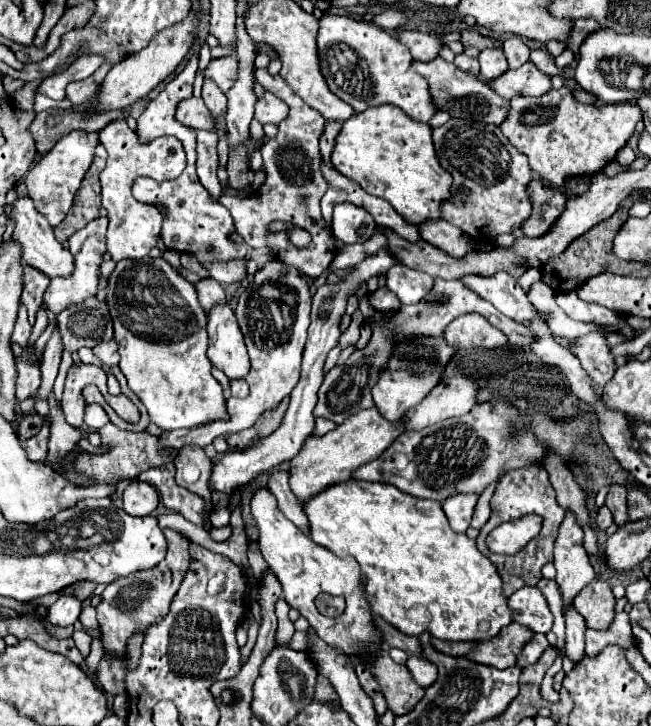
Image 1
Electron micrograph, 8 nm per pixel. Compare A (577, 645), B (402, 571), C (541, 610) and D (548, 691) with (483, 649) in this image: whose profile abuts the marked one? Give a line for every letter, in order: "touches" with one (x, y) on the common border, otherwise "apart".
A: apart
B: touches (497, 634)
C: touches (524, 625)
D: apart

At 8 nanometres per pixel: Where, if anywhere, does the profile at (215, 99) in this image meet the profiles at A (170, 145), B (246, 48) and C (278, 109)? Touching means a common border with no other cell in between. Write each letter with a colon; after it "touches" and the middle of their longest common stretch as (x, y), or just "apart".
A: apart
B: touches (226, 102)
C: apart

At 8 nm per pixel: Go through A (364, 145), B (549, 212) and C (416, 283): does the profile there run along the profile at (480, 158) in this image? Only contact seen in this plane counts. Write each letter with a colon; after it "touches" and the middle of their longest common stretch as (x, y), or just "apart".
A: touches (444, 170)
B: touches (529, 201)
C: apart

